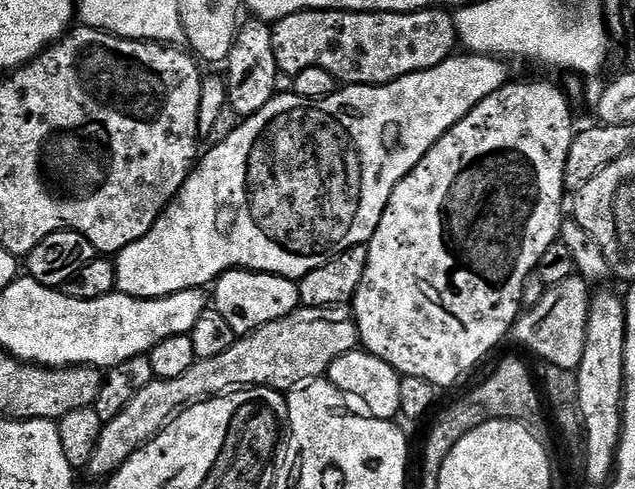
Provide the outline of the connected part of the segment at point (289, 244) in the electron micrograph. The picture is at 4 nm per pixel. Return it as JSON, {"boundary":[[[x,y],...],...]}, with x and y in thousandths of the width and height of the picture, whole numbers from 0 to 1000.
{"boundary":[[[734,106],[732,117],[715,112],[677,141],[649,149],[617,166],[614,174],[543,174],[529,190],[506,207],[477,202],[458,186],[438,188],[414,221],[402,233],[387,237],[375,254],[373,264],[359,276],[354,288],[334,299],[329,315],[309,331],[279,401],[268,411],[260,434],[247,446],[247,454],[213,497],[183,519],[184,591],[202,607],[261,607],[282,595],[317,591],[342,573],[359,550],[398,550],[403,558],[431,558],[436,566],[472,571],[482,566],[490,550],[502,546],[518,528],[546,513],[561,501],[580,503],[581,491],[591,481],[591,464],[597,464],[597,448],[622,391],[622,382],[644,356],[658,333],[669,323],[672,309],[710,260],[717,260],[742,229],[767,194],[786,186],[803,164],[802,141],[794,123],[767,117],[762,108]]]}

